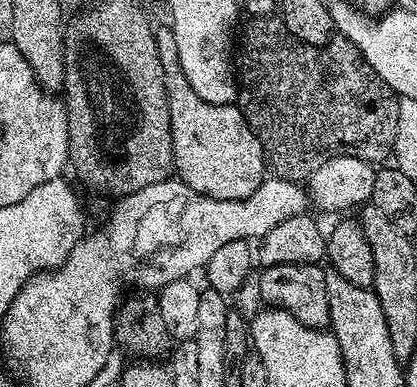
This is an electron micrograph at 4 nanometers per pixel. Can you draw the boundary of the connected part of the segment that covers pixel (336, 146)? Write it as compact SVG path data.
M254 17L249 22L246 28L241 28L240 42L236 47L236 106L256 133L273 178L309 180L311 173L332 155L356 157L372 164L391 158L398 134L399 96L382 83L381 77L367 65L356 45L334 37L324 47L310 47L292 37L281 18Z

